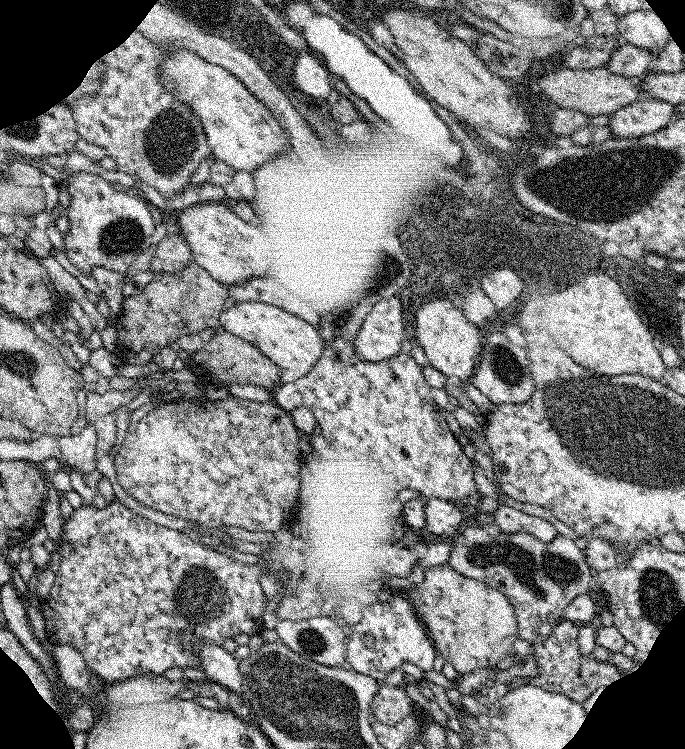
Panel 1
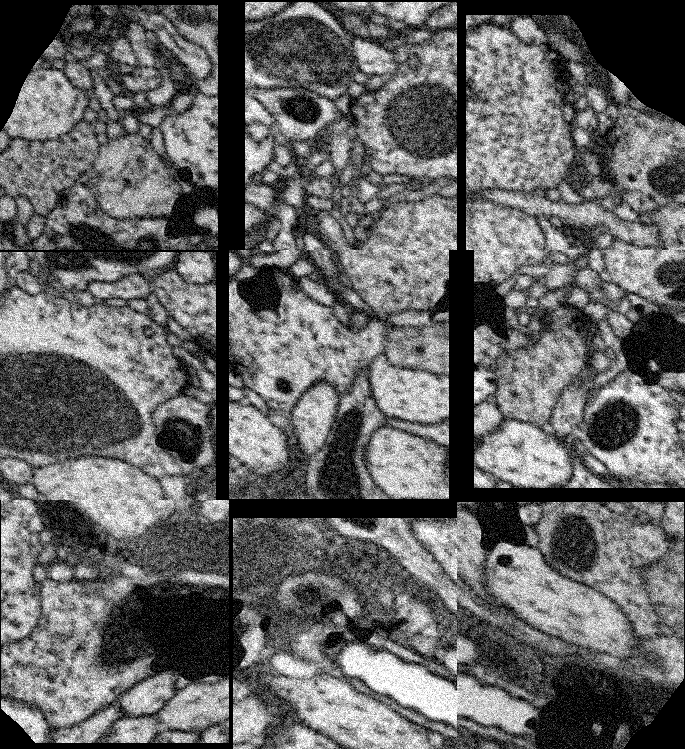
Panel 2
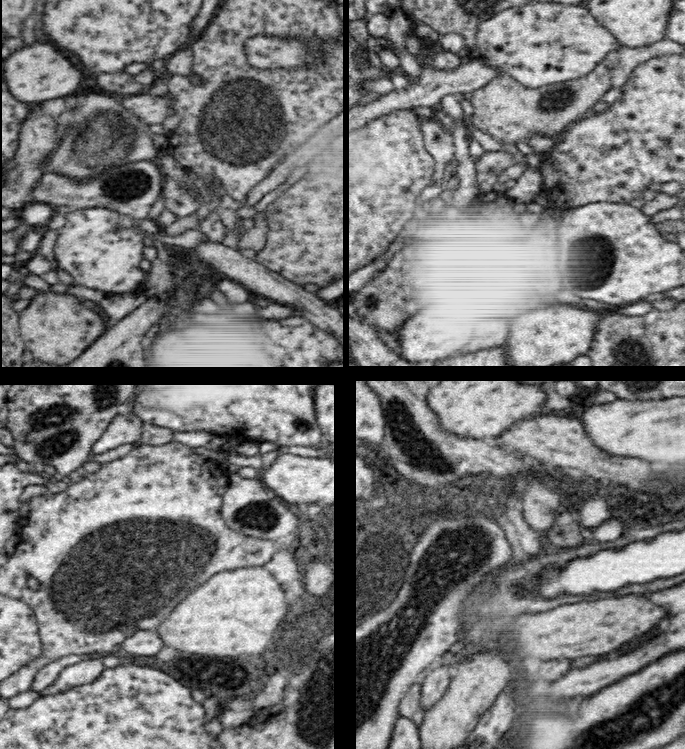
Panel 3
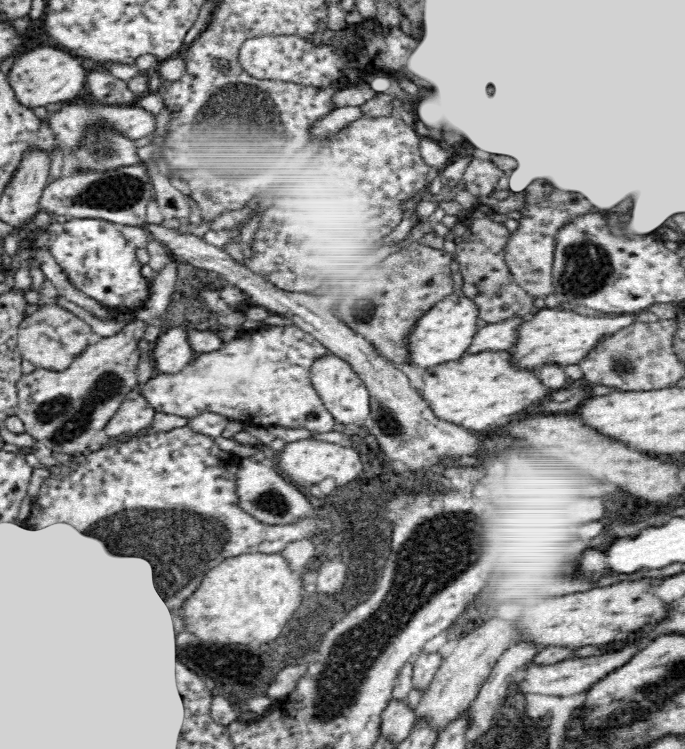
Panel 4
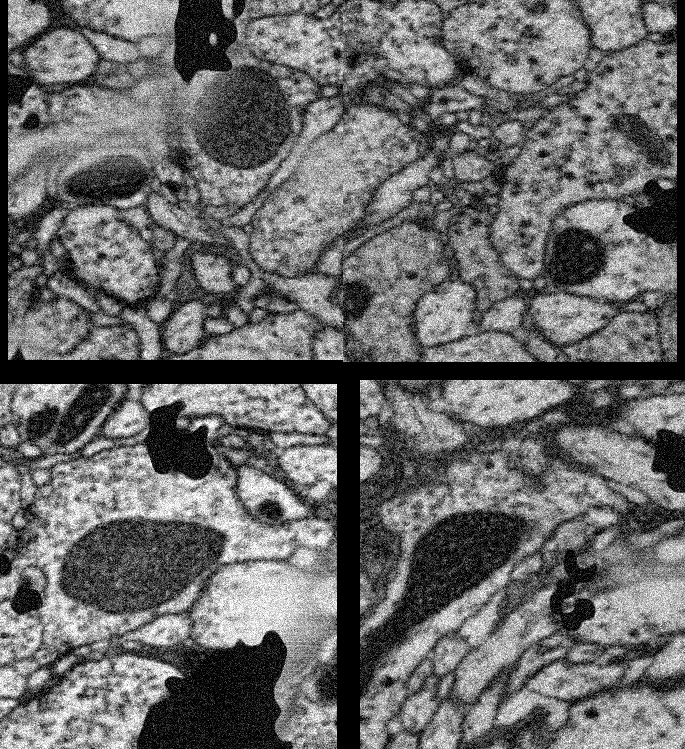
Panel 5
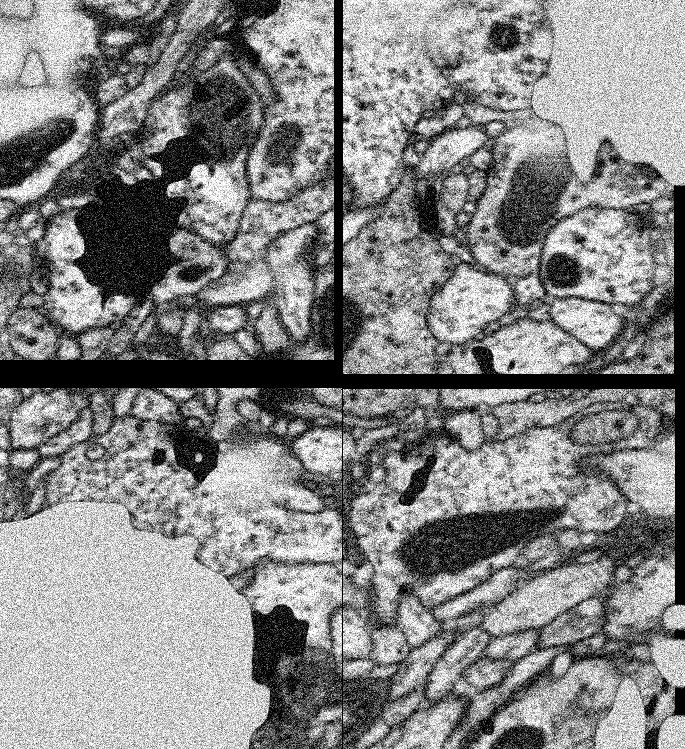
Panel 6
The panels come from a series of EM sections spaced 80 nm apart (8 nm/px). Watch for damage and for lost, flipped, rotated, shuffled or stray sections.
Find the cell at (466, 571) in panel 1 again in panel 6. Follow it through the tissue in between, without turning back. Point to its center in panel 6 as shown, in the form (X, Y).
(46, 414)

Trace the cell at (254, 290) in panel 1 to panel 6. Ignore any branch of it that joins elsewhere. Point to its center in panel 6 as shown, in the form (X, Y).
(525, 291)

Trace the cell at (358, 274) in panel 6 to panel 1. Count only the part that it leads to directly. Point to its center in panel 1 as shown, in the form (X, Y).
(226, 357)

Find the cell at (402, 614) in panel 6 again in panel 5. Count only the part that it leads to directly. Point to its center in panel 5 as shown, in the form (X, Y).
(451, 651)

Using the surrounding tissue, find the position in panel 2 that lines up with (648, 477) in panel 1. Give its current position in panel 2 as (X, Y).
(7, 370)

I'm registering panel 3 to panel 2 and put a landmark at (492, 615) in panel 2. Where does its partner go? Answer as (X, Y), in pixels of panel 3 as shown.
(619, 482)

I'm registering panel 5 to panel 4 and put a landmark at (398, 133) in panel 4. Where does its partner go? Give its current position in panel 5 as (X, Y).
(390, 120)

